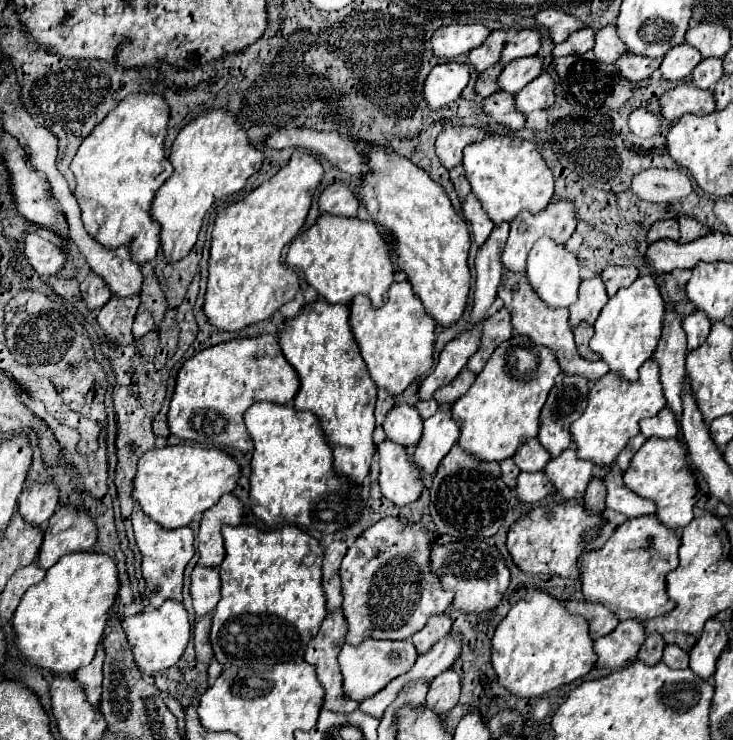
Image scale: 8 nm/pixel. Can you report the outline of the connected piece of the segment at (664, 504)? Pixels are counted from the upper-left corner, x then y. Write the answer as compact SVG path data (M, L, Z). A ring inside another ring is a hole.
M663 407L655 417L641 419L639 427L641 427L641 433L649 439L643 443L643 447L631 459L631 467L623 473L623 483L631 491L637 491L639 497L649 499L657 505L655 517L665 527L671 527L671 529L685 527L693 519L693 505L695 505L697 485L695 485L693 473L687 469L683 447L679 445L677 439L669 439L669 437L677 435L675 415L667 407Z

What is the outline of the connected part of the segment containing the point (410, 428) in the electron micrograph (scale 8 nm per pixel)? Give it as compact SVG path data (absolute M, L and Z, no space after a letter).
M395 405L387 413L383 429L389 441L407 447L407 445L417 445L417 441L421 439L423 421L413 405Z

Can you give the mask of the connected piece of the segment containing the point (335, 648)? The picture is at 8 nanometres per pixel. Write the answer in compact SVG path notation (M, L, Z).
M337 609L335 613L329 613L325 617L325 621L321 623L321 629L319 633L311 639L311 643L307 645L307 651L305 651L305 661L315 665L317 669L317 679L319 683L323 685L325 689L325 699L323 699L323 709L325 711L339 711L339 713L351 713L359 707L357 701L351 701L351 699L345 699L343 697L343 689L341 689L341 671L339 671L339 663L337 663L337 655L345 643L345 633L347 633L347 623L345 623L345 617L341 613L341 609Z

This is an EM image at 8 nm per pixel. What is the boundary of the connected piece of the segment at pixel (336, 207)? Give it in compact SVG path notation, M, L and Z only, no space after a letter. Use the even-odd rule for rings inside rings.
M335 181L319 195L319 211L327 215L339 215L339 217L355 217L357 215L359 201L353 195L353 191Z

